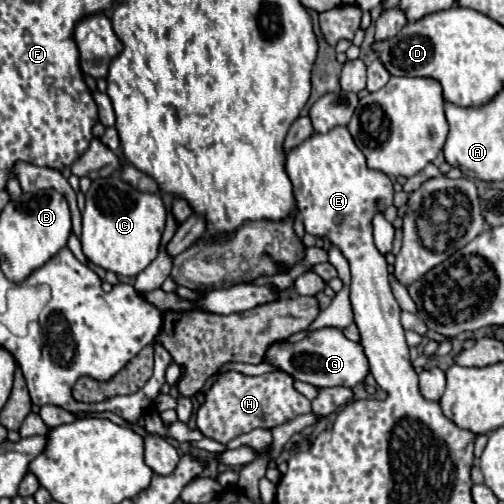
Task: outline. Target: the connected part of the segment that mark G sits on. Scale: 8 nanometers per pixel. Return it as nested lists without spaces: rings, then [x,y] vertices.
[[[334,327],[318,329],[318,331],[310,333],[304,341],[294,343],[294,345],[278,341],[268,349],[266,361],[280,367],[282,371],[292,375],[294,379],[310,383],[318,389],[336,387],[336,385],[356,387],[356,385],[364,383],[366,375],[370,373],[368,359],[364,355],[364,349],[360,347],[360,343],[346,339],[344,333],[340,329],[334,329]]]

